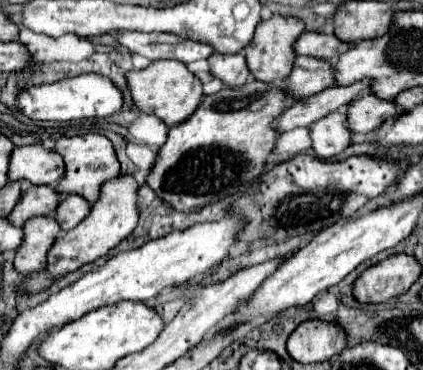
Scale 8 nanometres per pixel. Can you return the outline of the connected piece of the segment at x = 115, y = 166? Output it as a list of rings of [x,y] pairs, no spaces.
[[[83,134],[83,136],[73,136],[73,138],[61,138],[55,146],[55,150],[63,156],[65,160],[65,176],[63,182],[55,186],[59,194],[79,194],[87,198],[91,204],[99,198],[101,184],[105,180],[117,178],[119,176],[119,160],[115,156],[113,144],[101,136],[101,134]]]

